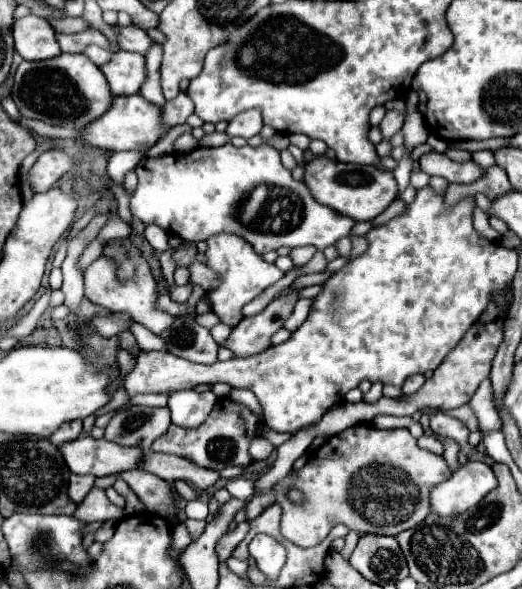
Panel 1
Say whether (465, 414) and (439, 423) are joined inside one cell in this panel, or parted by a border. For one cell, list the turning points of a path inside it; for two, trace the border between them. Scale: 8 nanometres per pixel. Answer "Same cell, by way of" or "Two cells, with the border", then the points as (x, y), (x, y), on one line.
Two cells, with the border (426, 414), (431, 412), (448, 414), (448, 416), (463, 422), (470, 432)

